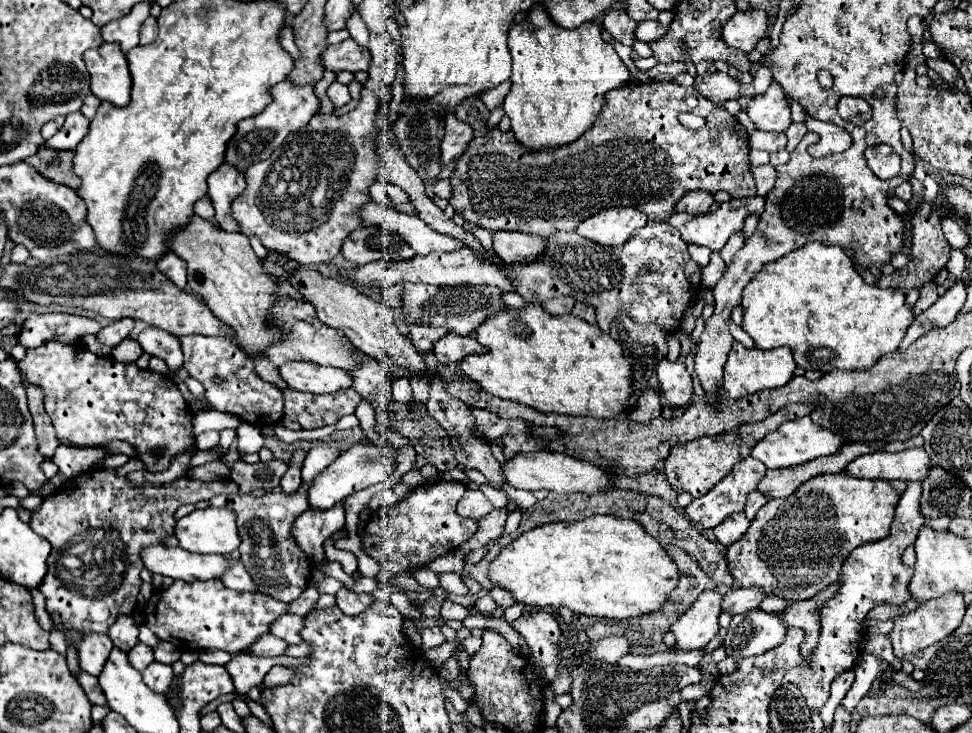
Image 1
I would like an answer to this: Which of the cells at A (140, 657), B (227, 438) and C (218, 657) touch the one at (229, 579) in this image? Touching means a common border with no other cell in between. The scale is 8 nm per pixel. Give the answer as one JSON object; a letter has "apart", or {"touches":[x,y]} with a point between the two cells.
{"A":"apart","B":"apart","C":"apart"}

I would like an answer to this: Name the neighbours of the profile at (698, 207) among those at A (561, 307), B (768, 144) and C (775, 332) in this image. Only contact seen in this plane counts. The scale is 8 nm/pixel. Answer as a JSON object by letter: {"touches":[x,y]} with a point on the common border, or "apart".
{"A":"apart","B":"apart","C":"apart"}

